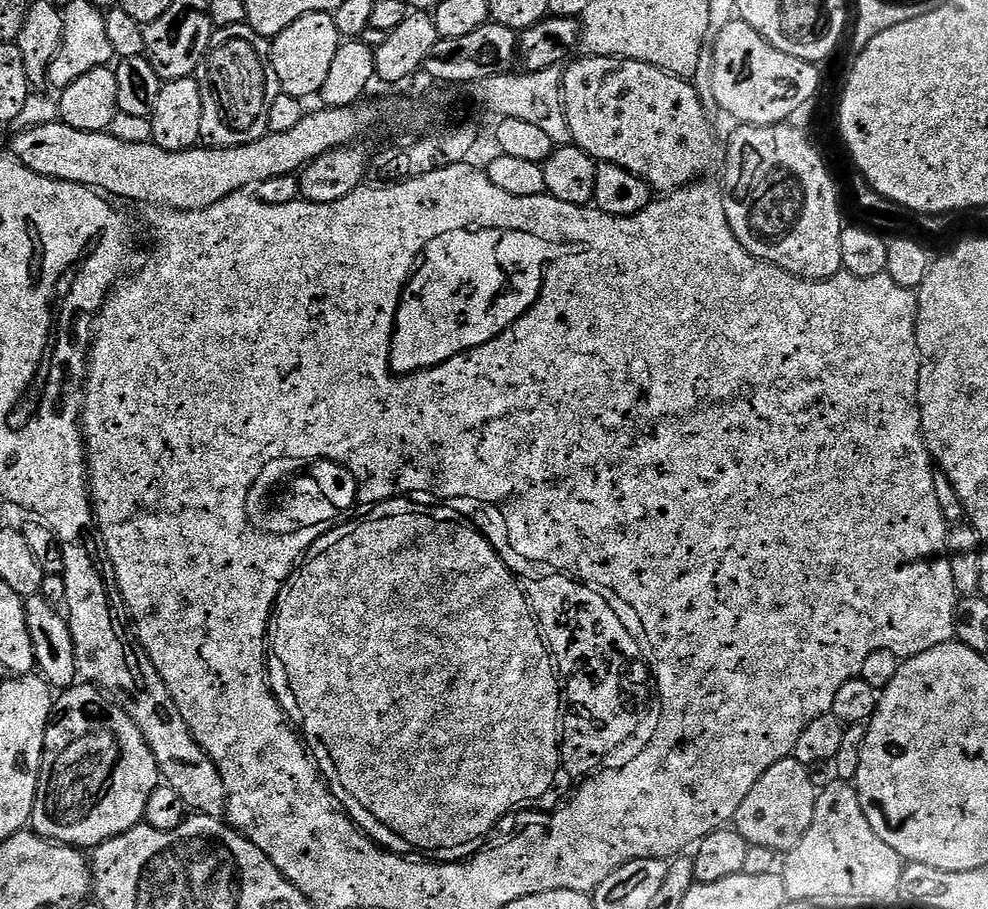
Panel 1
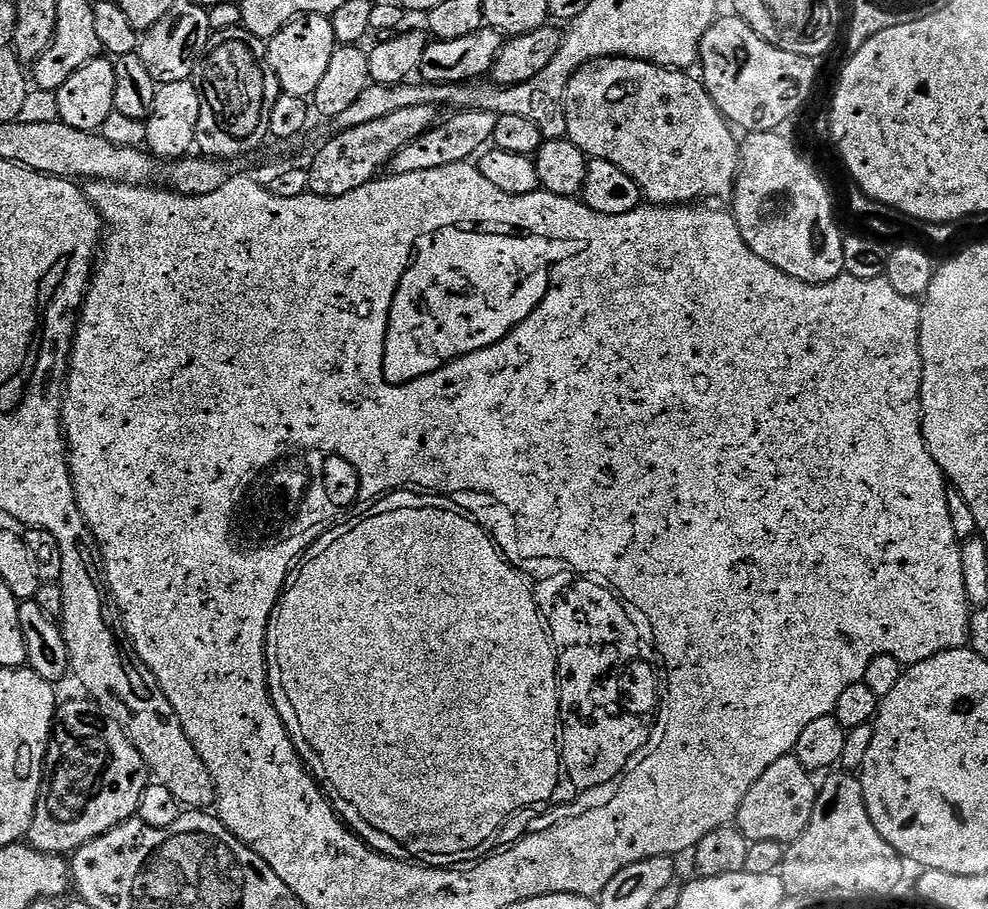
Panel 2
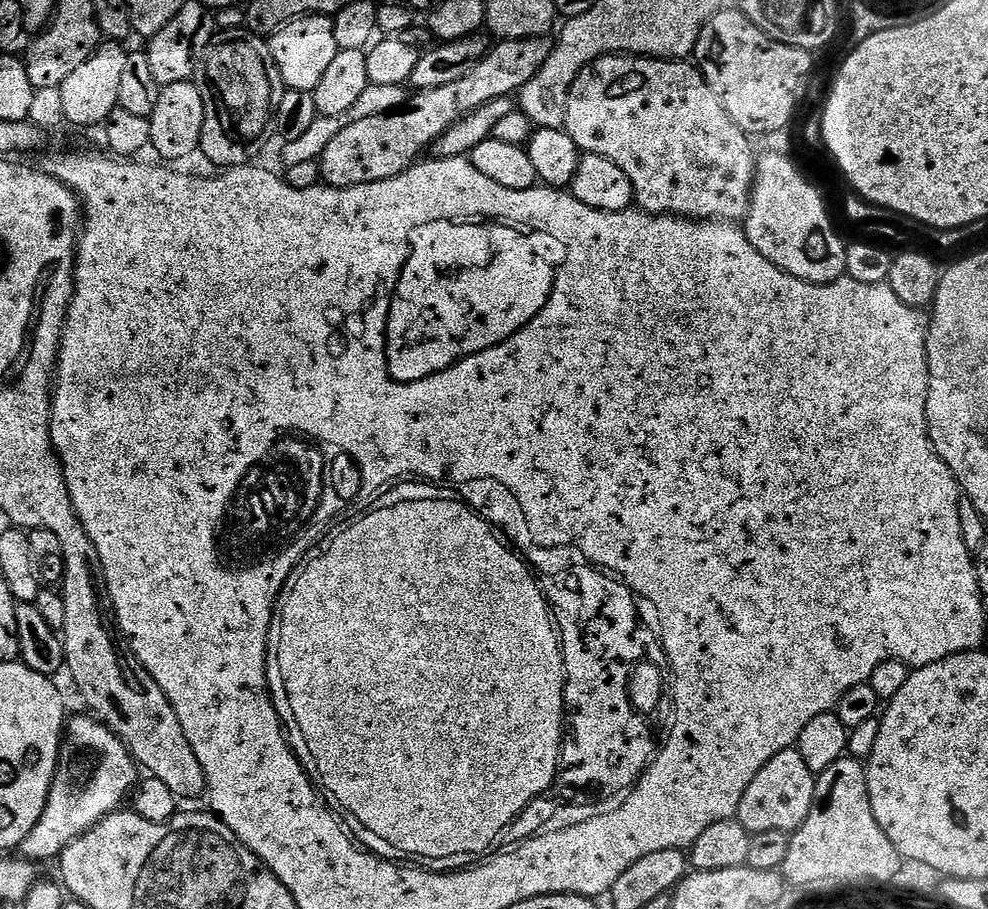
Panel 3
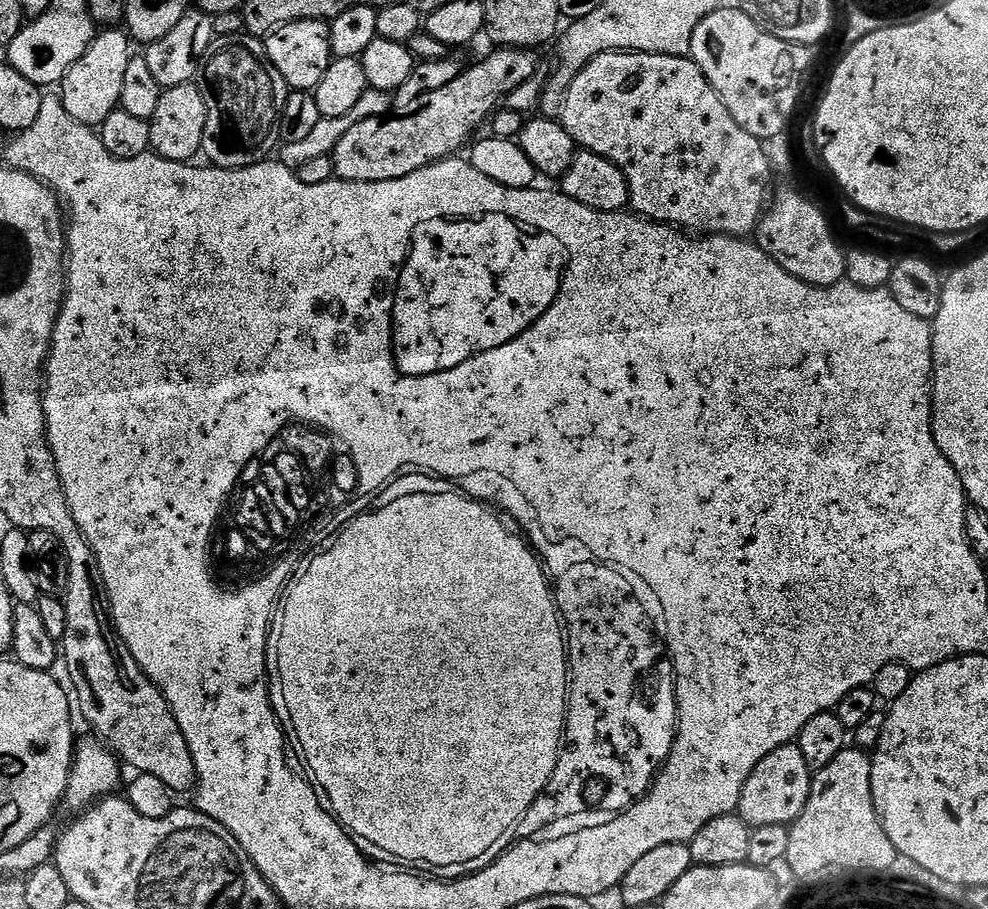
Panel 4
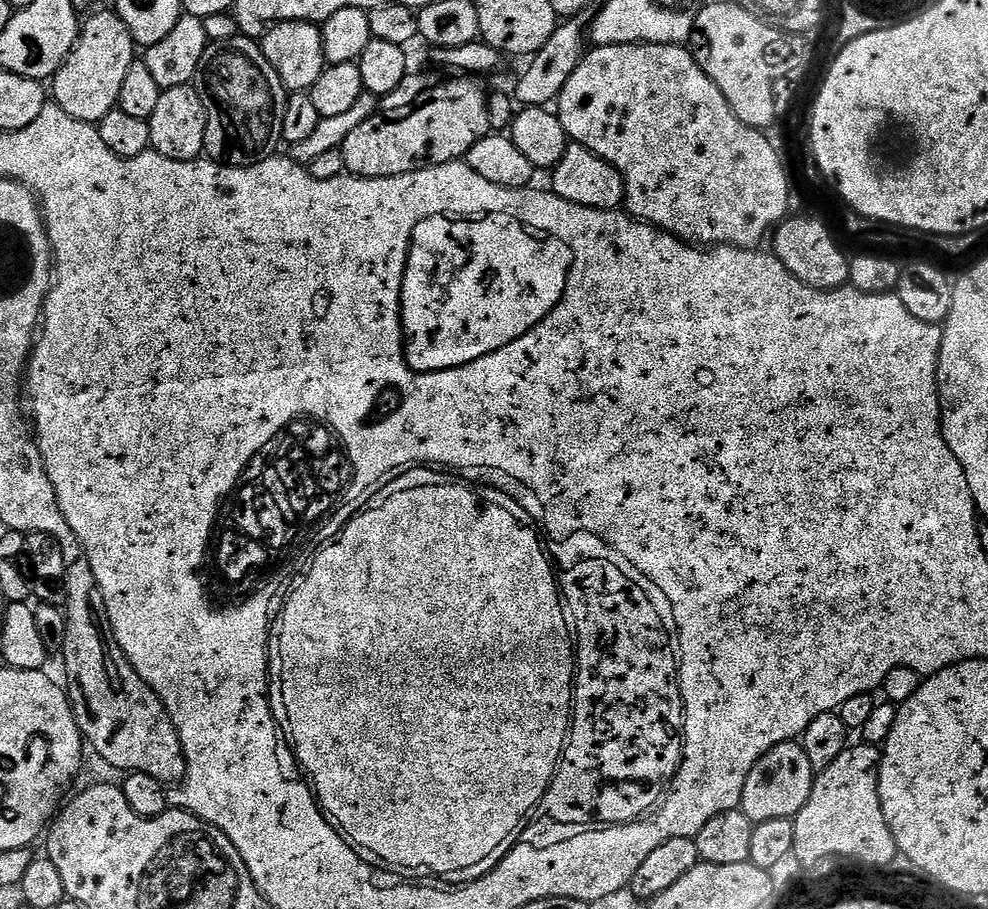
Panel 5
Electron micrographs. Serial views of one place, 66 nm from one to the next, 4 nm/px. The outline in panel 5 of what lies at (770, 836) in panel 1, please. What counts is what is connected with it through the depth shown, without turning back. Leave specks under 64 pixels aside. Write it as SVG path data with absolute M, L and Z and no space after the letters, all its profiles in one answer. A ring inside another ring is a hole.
M794 740L782 742L763 753L754 770L750 770L746 786L742 786L739 809L754 826L774 818L792 820L802 810L802 806L806 806L816 777L817 773L810 766L810 758L806 758L803 743Z

